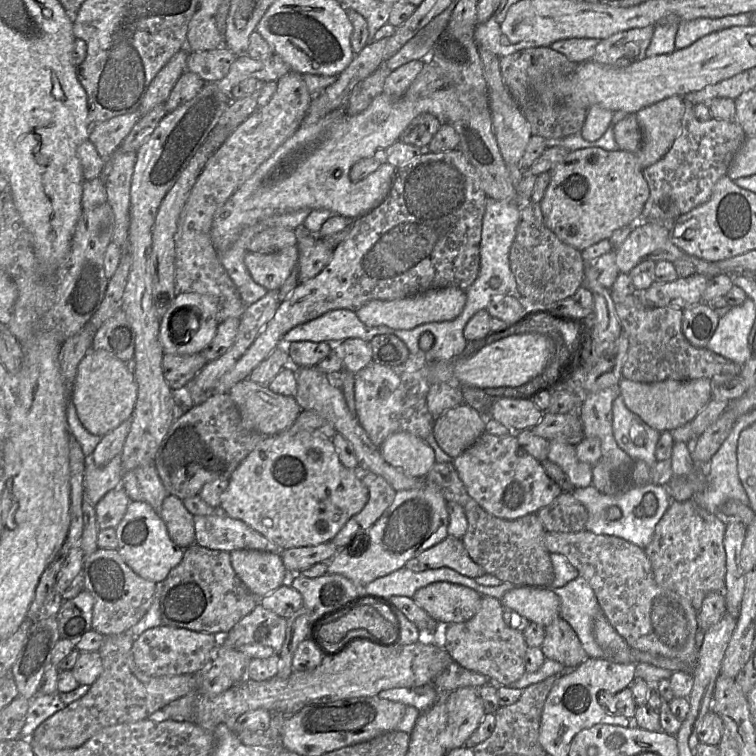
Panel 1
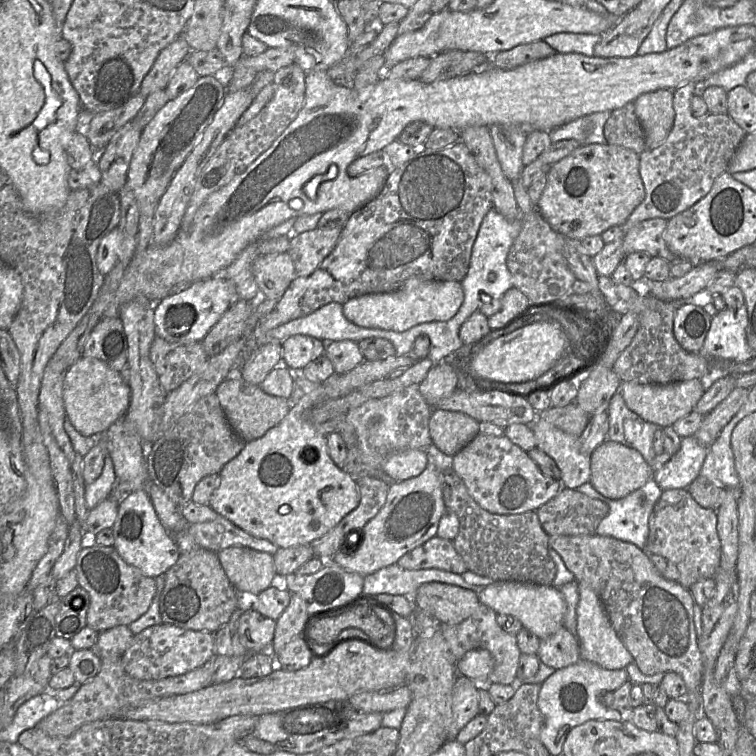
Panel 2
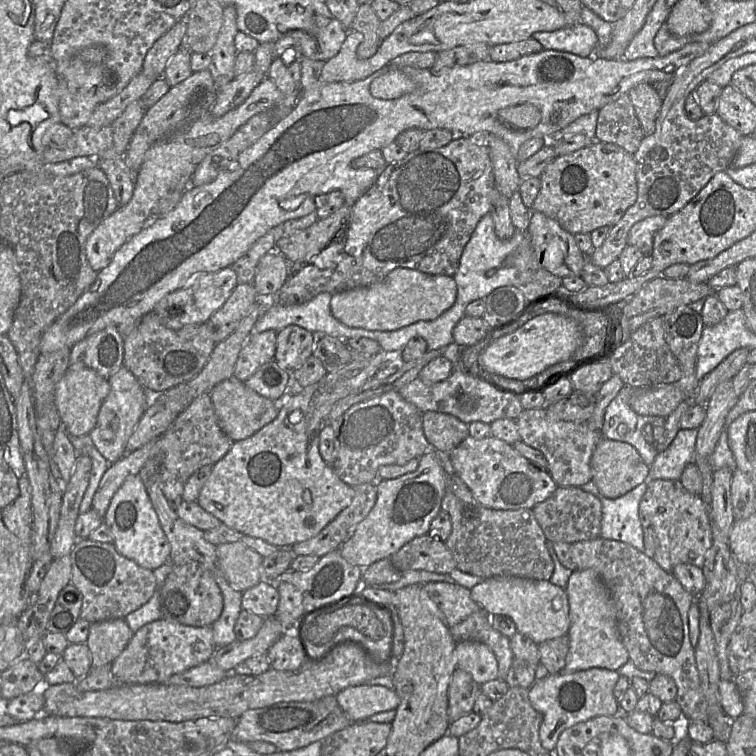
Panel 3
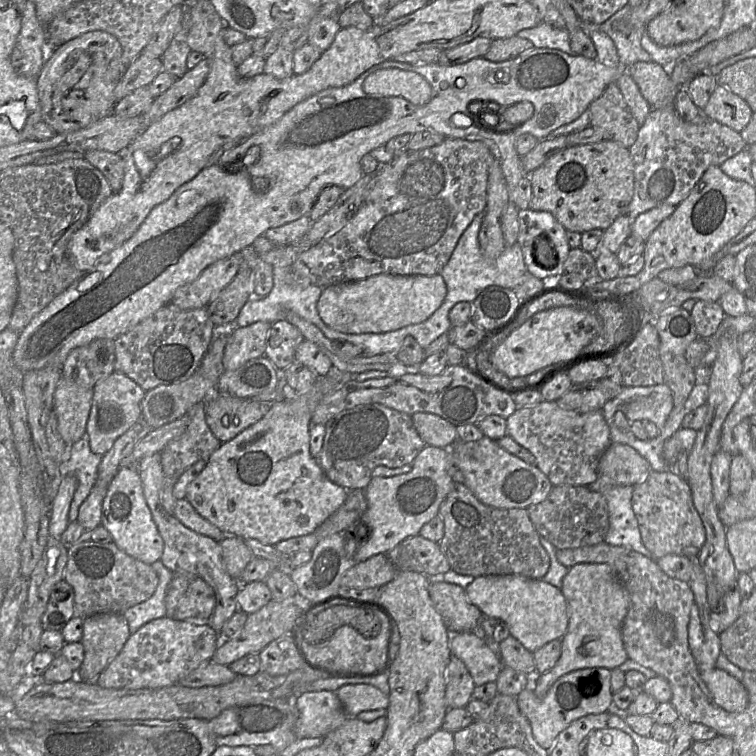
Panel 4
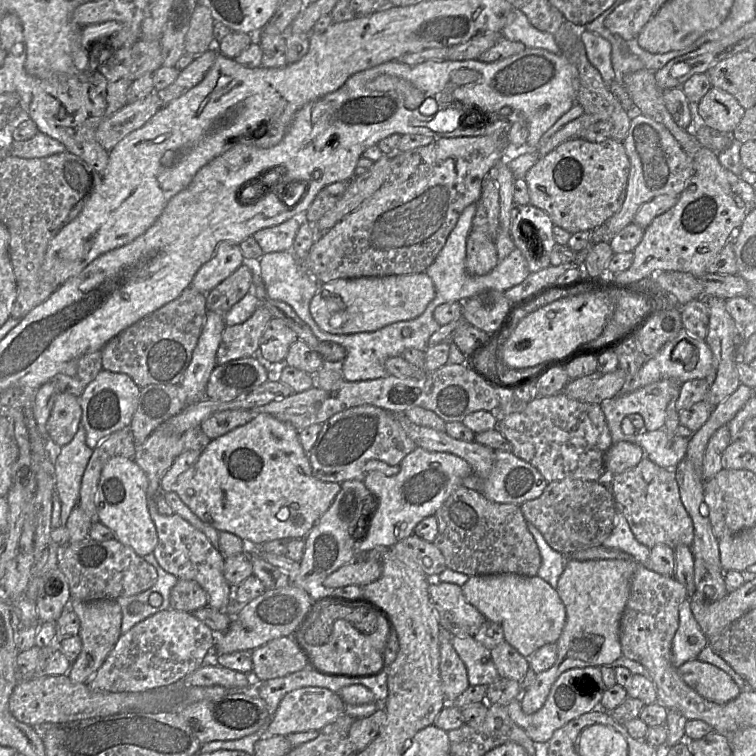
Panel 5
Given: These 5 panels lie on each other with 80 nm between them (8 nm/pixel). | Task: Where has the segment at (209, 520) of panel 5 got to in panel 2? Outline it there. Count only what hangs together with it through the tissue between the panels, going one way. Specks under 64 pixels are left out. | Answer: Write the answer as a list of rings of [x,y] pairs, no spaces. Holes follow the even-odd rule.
[[[412,353],[396,355],[385,360],[364,360],[352,370],[334,373],[318,388],[303,396],[296,404],[291,404],[284,419],[271,428],[261,438],[247,442],[243,450],[220,471],[220,485],[213,492],[209,507],[229,520],[249,535],[270,541],[278,548],[310,545],[334,528],[360,502],[356,480],[339,469],[328,453],[327,435],[319,432],[309,421],[308,413],[317,404],[345,396],[370,382],[388,378],[388,373],[396,368],[410,368],[417,359]]]

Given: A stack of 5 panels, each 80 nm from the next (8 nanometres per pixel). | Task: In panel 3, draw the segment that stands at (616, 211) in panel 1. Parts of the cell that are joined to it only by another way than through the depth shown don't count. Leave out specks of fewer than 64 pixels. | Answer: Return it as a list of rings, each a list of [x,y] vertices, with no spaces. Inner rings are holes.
[[[595,141],[573,153],[557,157],[539,177],[541,188],[532,205],[538,211],[556,220],[566,231],[576,234],[589,234],[607,226],[613,227],[623,217],[628,208],[637,200],[638,188],[636,161],[633,154],[612,143]]]

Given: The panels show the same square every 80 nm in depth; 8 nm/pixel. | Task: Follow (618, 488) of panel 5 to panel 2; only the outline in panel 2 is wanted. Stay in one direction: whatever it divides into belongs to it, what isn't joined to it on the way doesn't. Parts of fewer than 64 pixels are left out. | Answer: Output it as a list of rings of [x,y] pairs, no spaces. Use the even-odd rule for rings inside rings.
[[[686,489],[663,490],[649,516],[649,536],[643,551],[665,579],[687,589],[700,579],[714,579],[721,562],[716,511],[700,506]]]

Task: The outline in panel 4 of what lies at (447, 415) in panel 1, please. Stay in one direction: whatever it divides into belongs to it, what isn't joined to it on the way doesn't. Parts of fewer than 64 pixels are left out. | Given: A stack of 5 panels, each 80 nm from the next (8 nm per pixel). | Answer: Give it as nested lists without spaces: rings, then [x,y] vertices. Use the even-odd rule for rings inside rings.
[[[417,412],[411,415],[413,425],[426,445],[449,449],[458,440],[456,426],[439,415]]]

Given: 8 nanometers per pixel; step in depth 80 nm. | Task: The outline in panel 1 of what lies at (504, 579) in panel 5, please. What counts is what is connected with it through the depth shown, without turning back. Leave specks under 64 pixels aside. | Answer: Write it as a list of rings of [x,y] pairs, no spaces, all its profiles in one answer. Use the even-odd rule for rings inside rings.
[[[517,586],[508,591],[500,601],[504,608],[545,628],[560,616],[560,599],[550,587]]]

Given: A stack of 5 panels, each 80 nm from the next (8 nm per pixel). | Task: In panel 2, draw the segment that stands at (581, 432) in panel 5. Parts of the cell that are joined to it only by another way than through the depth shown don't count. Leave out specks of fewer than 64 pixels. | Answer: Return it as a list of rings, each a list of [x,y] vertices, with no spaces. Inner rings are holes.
[[[539,415],[530,424],[536,440],[536,448],[549,455],[557,464],[561,472],[560,482],[563,487],[576,489],[590,481],[590,457],[581,451],[580,437],[567,434],[552,424],[541,420]]]

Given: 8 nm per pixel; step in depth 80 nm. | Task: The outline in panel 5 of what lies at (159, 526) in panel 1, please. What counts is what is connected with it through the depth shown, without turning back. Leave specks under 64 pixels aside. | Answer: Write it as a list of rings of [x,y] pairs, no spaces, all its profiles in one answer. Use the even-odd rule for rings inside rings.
[[[116,455],[104,465],[95,504],[98,521],[112,530],[116,540],[130,547],[142,558],[154,552],[158,535],[148,509],[148,478],[135,460]]]

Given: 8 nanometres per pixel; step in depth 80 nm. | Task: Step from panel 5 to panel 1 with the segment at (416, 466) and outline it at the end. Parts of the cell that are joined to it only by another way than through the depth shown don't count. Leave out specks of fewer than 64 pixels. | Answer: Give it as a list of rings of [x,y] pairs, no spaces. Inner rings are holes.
[[[425,480],[421,488],[397,491],[392,504],[360,541],[354,541],[351,547],[349,544],[337,549],[327,563],[327,573],[342,575],[364,588],[375,579],[403,568],[410,559],[448,536],[446,503],[441,491]]]

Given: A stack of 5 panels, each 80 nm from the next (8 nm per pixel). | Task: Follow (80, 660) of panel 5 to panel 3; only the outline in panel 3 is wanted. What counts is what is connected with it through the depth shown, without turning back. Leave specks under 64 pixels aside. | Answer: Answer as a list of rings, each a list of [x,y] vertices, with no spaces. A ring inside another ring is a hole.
[[[123,618],[91,623],[86,645],[92,669],[111,664],[126,648],[133,632]]]

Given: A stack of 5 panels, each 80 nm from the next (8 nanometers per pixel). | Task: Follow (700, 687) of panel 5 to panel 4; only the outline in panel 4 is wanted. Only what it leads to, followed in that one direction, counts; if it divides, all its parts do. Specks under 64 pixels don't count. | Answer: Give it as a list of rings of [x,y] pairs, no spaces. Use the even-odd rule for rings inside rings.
[[[715,667],[700,673],[715,703],[727,712],[741,712],[748,705],[748,693],[740,681]]]

